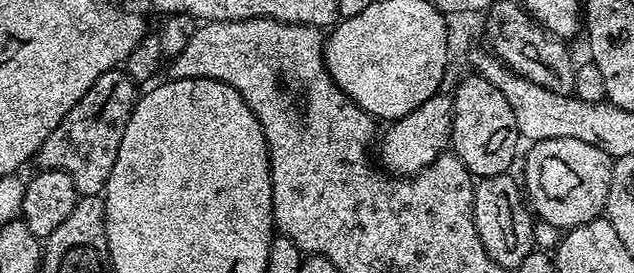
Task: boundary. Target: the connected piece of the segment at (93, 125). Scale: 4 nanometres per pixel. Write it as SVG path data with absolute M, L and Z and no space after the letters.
M115 69L102 74L65 114L60 125L48 135L35 155L41 170L66 171L72 176L74 187L83 195L99 195L106 187L119 152L120 140L127 121L138 99L137 86L123 70Z

